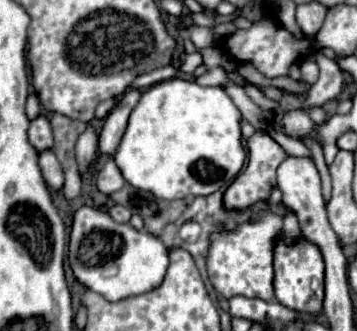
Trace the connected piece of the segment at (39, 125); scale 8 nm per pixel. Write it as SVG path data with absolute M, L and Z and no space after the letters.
M40 115L38 119L34 119L34 121L30 123L28 137L30 137L30 143L34 145L34 149L36 149L38 153L42 153L42 151L46 151L46 149L52 149L54 139L52 139L50 121L48 121L44 115Z

